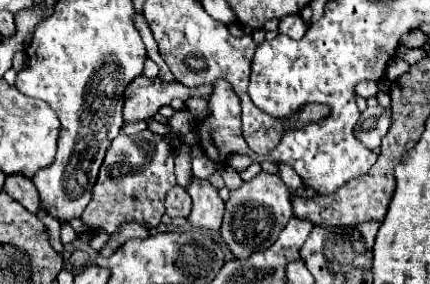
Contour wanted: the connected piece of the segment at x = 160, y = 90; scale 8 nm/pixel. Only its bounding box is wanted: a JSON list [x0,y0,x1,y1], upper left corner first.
[124,75,194,121]

